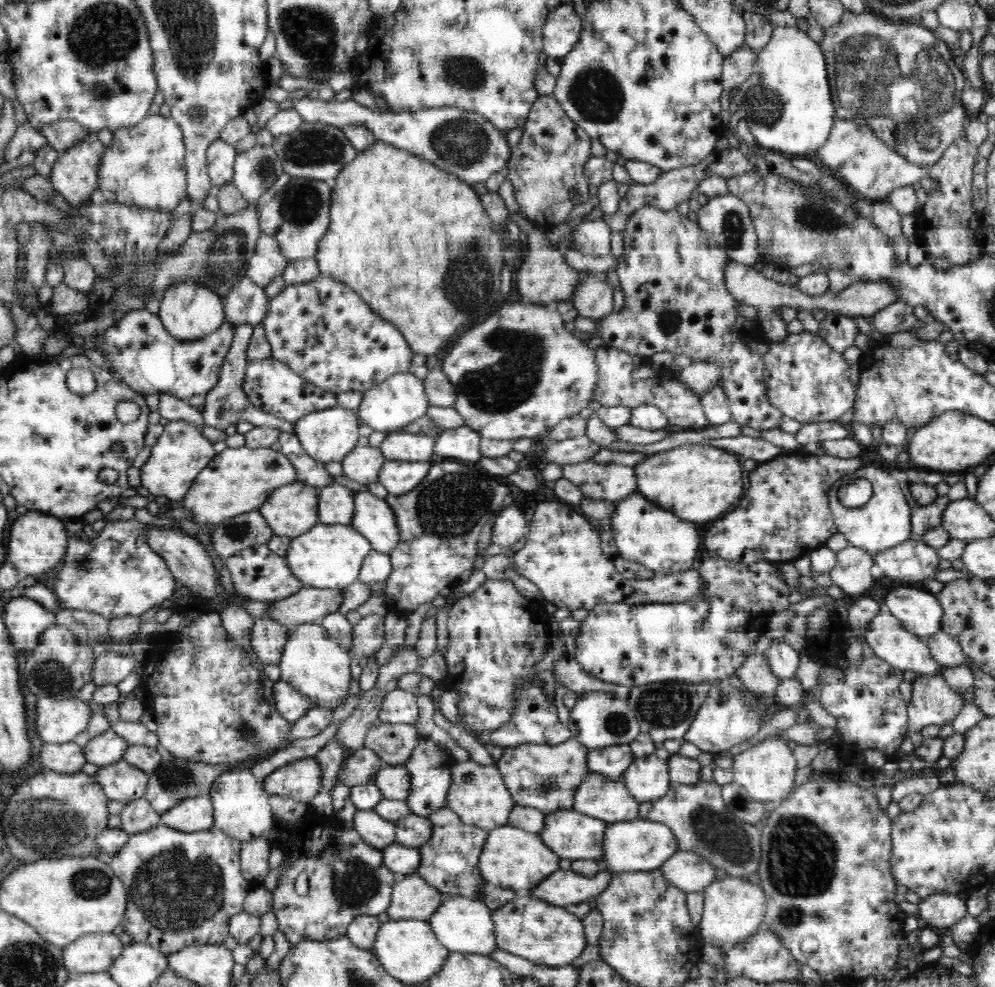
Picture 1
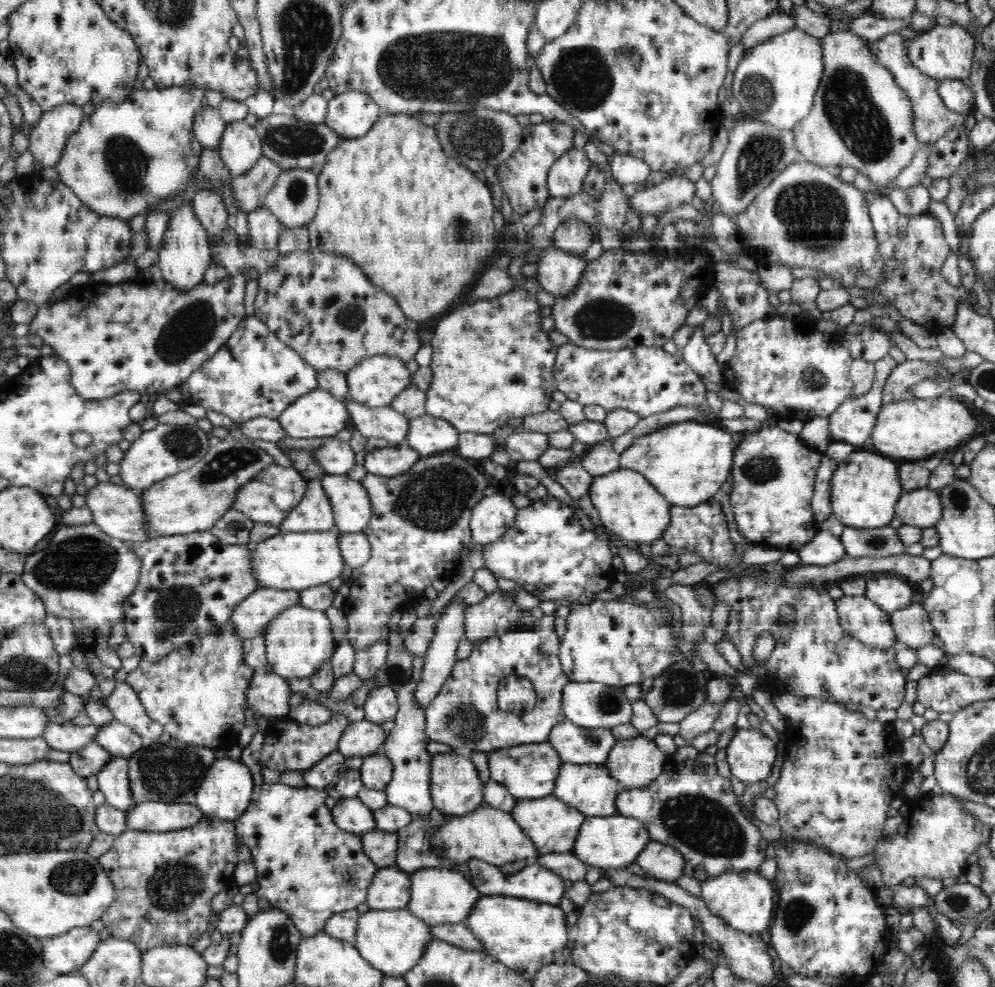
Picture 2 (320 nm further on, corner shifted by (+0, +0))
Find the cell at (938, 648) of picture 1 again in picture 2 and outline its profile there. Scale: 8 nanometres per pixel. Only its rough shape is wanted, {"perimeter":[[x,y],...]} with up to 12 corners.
{"perimeter":[[917,601],[889,613],[897,640],[912,649],[931,644],[935,634]]}

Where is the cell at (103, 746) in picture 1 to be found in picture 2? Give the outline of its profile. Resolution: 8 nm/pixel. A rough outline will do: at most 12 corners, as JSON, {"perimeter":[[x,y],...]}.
{"perimeter":[[50,720],[41,737],[74,753],[96,741],[99,726]]}

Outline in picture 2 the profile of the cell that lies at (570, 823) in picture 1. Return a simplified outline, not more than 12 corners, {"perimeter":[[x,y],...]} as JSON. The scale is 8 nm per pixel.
{"perimeter":[[553,795],[510,814],[540,855],[572,852],[582,812]]}

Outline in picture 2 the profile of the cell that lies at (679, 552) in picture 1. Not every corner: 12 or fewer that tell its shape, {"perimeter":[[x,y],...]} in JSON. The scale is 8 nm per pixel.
{"perimeter":[[618,467],[589,496],[611,534],[662,539],[671,503],[644,475]]}

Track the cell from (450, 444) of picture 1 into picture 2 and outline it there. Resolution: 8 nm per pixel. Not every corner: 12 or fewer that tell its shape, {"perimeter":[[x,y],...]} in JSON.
{"perimeter":[[426,413],[409,420],[402,446],[422,457],[457,446],[447,420]]}

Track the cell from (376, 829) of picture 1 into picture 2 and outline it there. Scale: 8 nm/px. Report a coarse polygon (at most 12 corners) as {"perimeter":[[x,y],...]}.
{"perimeter":[[357,797],[340,798],[331,812],[346,832],[377,828],[372,809]]}

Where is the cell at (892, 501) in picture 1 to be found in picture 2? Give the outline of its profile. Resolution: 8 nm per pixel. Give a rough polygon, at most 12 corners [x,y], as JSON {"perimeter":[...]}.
{"perimeter":[[868,448],[843,459],[831,509],[845,526],[888,527],[899,467]]}

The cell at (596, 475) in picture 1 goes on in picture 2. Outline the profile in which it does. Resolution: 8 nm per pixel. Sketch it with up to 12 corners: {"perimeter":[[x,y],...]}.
{"perimeter":[[611,439],[587,446],[580,464],[596,478],[620,467]]}

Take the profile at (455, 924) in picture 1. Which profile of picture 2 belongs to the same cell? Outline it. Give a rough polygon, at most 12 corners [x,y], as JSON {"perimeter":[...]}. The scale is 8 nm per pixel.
{"perimeter":[[457,869],[410,874],[406,908],[431,927],[466,924],[480,891]]}

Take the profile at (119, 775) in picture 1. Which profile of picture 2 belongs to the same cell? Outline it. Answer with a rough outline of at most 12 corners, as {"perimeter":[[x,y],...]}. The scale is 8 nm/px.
{"perimeter":[[94,741],[70,753],[74,773],[86,779],[110,762],[112,754]]}

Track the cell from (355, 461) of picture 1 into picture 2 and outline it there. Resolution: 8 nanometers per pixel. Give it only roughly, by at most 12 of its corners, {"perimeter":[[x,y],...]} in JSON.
{"perimeter":[[322,437],[312,449],[327,474],[346,475],[355,452],[348,441]]}

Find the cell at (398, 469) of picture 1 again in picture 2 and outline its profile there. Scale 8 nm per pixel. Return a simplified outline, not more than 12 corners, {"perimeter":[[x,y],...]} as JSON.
{"perimeter":[[406,446],[372,450],[364,459],[368,473],[396,476],[421,457]]}

